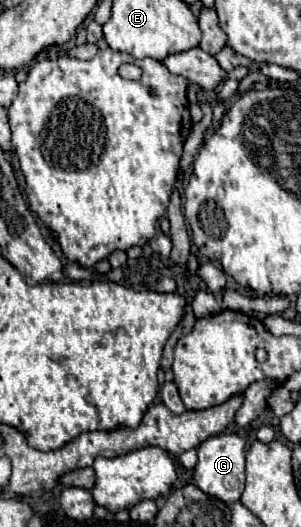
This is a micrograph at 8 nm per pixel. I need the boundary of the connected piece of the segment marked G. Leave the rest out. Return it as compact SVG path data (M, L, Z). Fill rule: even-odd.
M218 434L206 438L198 446L198 462L194 466L196 486L214 498L222 498L226 504L238 502L244 490L244 452L246 444L238 434Z

